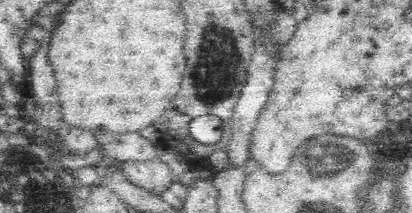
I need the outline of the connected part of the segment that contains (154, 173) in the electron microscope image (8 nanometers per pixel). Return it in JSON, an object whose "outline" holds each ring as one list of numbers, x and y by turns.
{"outline":[[159,157,143,161,129,160,122,163,122,169,132,184,159,196,176,181,171,168]]}

